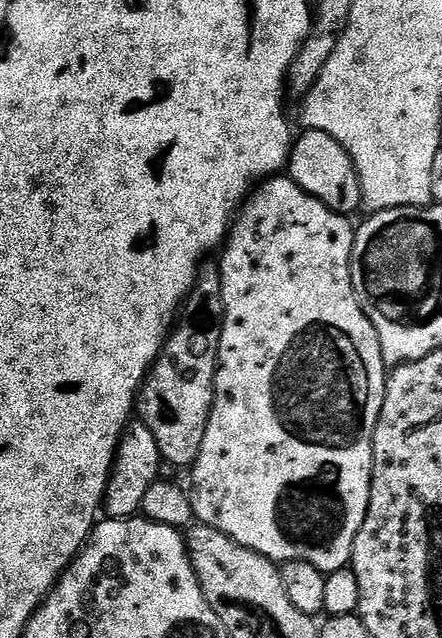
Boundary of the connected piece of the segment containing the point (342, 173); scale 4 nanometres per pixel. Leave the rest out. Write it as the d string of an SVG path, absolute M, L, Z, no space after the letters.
M303 129L302 132L294 138L291 155L287 159L285 166L286 176L290 177L297 187L301 187L313 199L325 203L333 211L344 215L360 212L363 203L363 192L359 176L355 170L353 159L333 139L333 135L325 135L325 131L313 131L312 129Z

